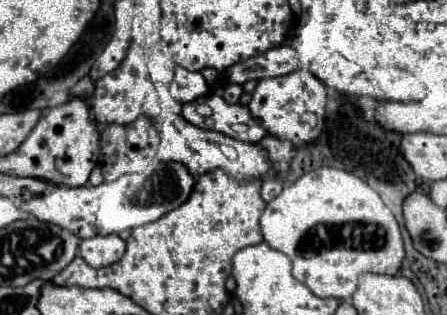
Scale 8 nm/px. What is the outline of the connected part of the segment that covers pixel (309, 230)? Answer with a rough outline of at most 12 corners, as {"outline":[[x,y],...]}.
{"outline":[[303,174],[261,234],[321,298],[395,276],[401,228],[359,176]]}

